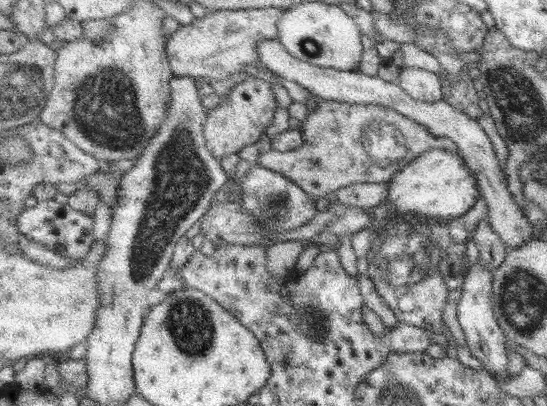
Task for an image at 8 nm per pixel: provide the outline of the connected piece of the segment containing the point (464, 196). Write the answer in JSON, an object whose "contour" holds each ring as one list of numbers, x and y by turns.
{"contour":[[434,149,425,152,397,173,391,182,388,197,393,207,408,218,421,218,428,223,436,219,454,220,467,215,479,201,479,179,468,164,465,156,451,150]]}

